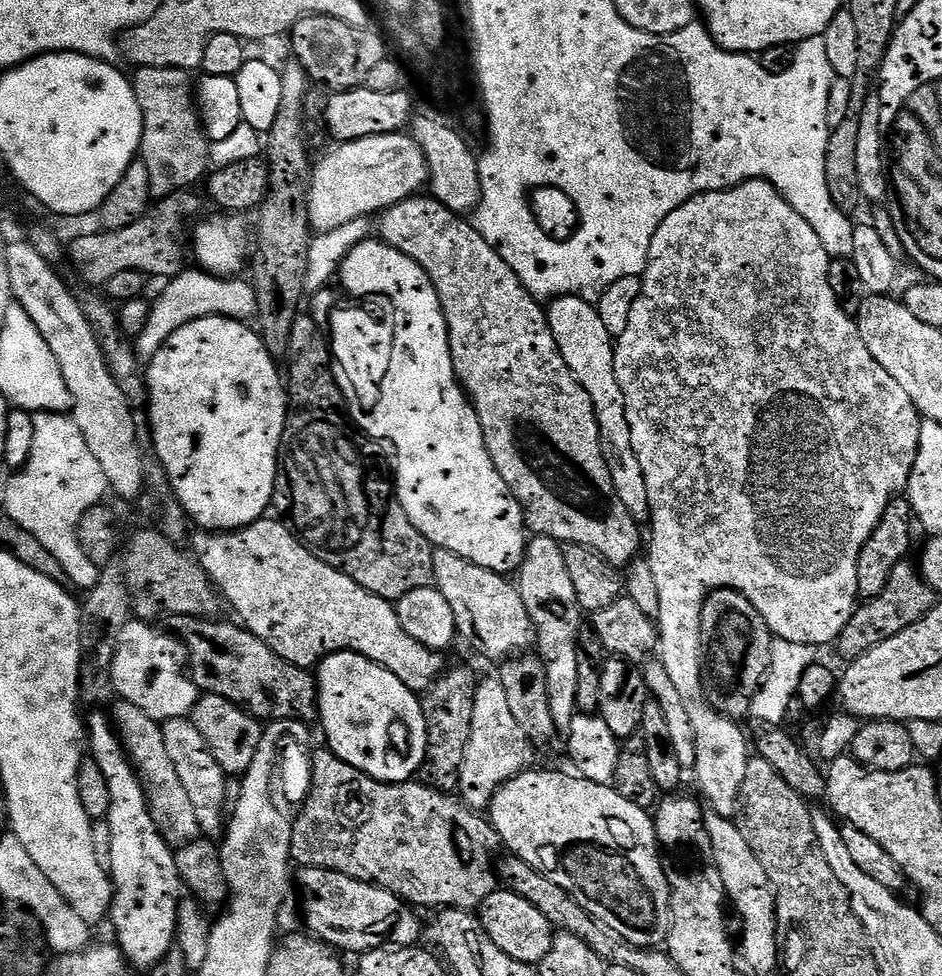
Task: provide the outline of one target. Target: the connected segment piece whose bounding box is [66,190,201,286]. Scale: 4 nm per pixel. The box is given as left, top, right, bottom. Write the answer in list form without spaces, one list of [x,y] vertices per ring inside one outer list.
[[[185,190],[157,199],[154,207],[145,212],[142,218],[130,222],[130,226],[122,226],[111,230],[95,230],[89,236],[80,236],[66,248],[66,256],[76,267],[76,272],[88,284],[106,286],[114,274],[122,274],[122,270],[134,270],[144,273],[145,277],[175,277],[186,268],[184,248],[186,252],[186,228],[184,223],[191,216],[199,217],[200,200],[195,191]]]

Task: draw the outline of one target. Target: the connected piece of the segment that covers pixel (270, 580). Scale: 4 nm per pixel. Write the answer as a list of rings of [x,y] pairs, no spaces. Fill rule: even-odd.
[[[261,518],[234,532],[200,530],[190,540],[191,555],[216,585],[227,607],[229,604],[236,611],[235,619],[259,640],[266,642],[274,654],[299,668],[311,669],[319,665],[325,656],[333,656],[336,652],[357,652],[359,656],[365,656],[370,662],[390,670],[390,674],[394,674],[398,682],[402,682],[411,692],[427,692],[440,673],[445,671],[445,657],[433,648],[422,646],[422,642],[410,638],[410,634],[402,630],[393,601],[370,594],[370,590],[358,586],[354,578],[319,560],[290,531],[287,524],[276,518],[268,519]]]

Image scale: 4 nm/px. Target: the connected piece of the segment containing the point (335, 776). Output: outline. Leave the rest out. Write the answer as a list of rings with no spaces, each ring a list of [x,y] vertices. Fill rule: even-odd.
[[[324,746],[311,753],[311,760],[312,785],[292,825],[292,859],[300,868],[325,868],[367,884],[377,884],[420,910],[476,910],[489,894],[497,891],[494,857],[496,848],[501,847],[500,837],[491,823],[485,817],[483,820],[477,809],[469,808],[459,795],[442,792],[424,782],[383,784],[342,762],[342,758]]]

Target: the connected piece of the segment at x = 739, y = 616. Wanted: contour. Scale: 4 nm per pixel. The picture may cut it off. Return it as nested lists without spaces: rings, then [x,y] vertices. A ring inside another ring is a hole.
[[[713,588],[704,600],[700,619],[700,646],[703,652],[704,695],[723,716],[747,717],[751,700],[768,672],[771,662],[772,632],[741,592]]]

